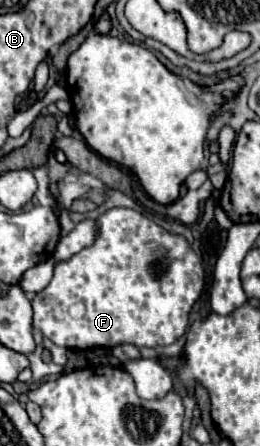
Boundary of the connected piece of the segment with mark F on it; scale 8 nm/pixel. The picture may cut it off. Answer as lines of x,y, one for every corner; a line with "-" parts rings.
109,209
96,219
97,237
91,247
81,249
65,263
55,265
51,283
33,299
33,327
47,339
67,349
115,347
131,343
137,347
159,347
177,341
189,323
189,311
203,291
203,267
197,253
183,235
173,235
143,213
133,209

